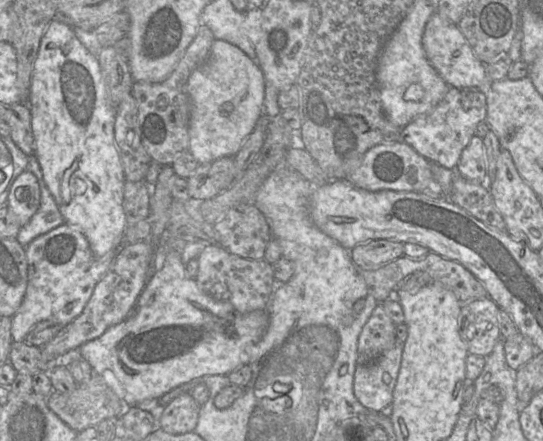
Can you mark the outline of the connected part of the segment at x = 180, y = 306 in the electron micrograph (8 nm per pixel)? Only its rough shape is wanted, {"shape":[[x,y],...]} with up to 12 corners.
{"shape":[[171,250],[78,352],[128,407],[248,364],[266,309],[205,293]]}

